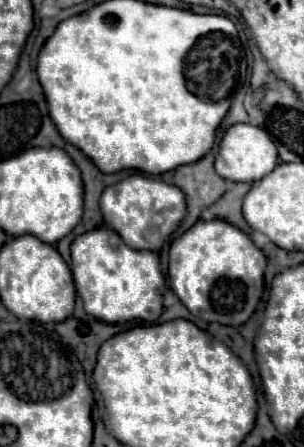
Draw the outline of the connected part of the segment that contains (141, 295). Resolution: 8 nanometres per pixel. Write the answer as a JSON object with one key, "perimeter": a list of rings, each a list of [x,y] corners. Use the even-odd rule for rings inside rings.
{"perimeter":[[[95,228],[73,240],[71,272],[85,312],[103,322],[155,322],[163,310],[161,288],[165,280],[159,268],[159,256],[151,250],[129,248],[111,228]]]}

